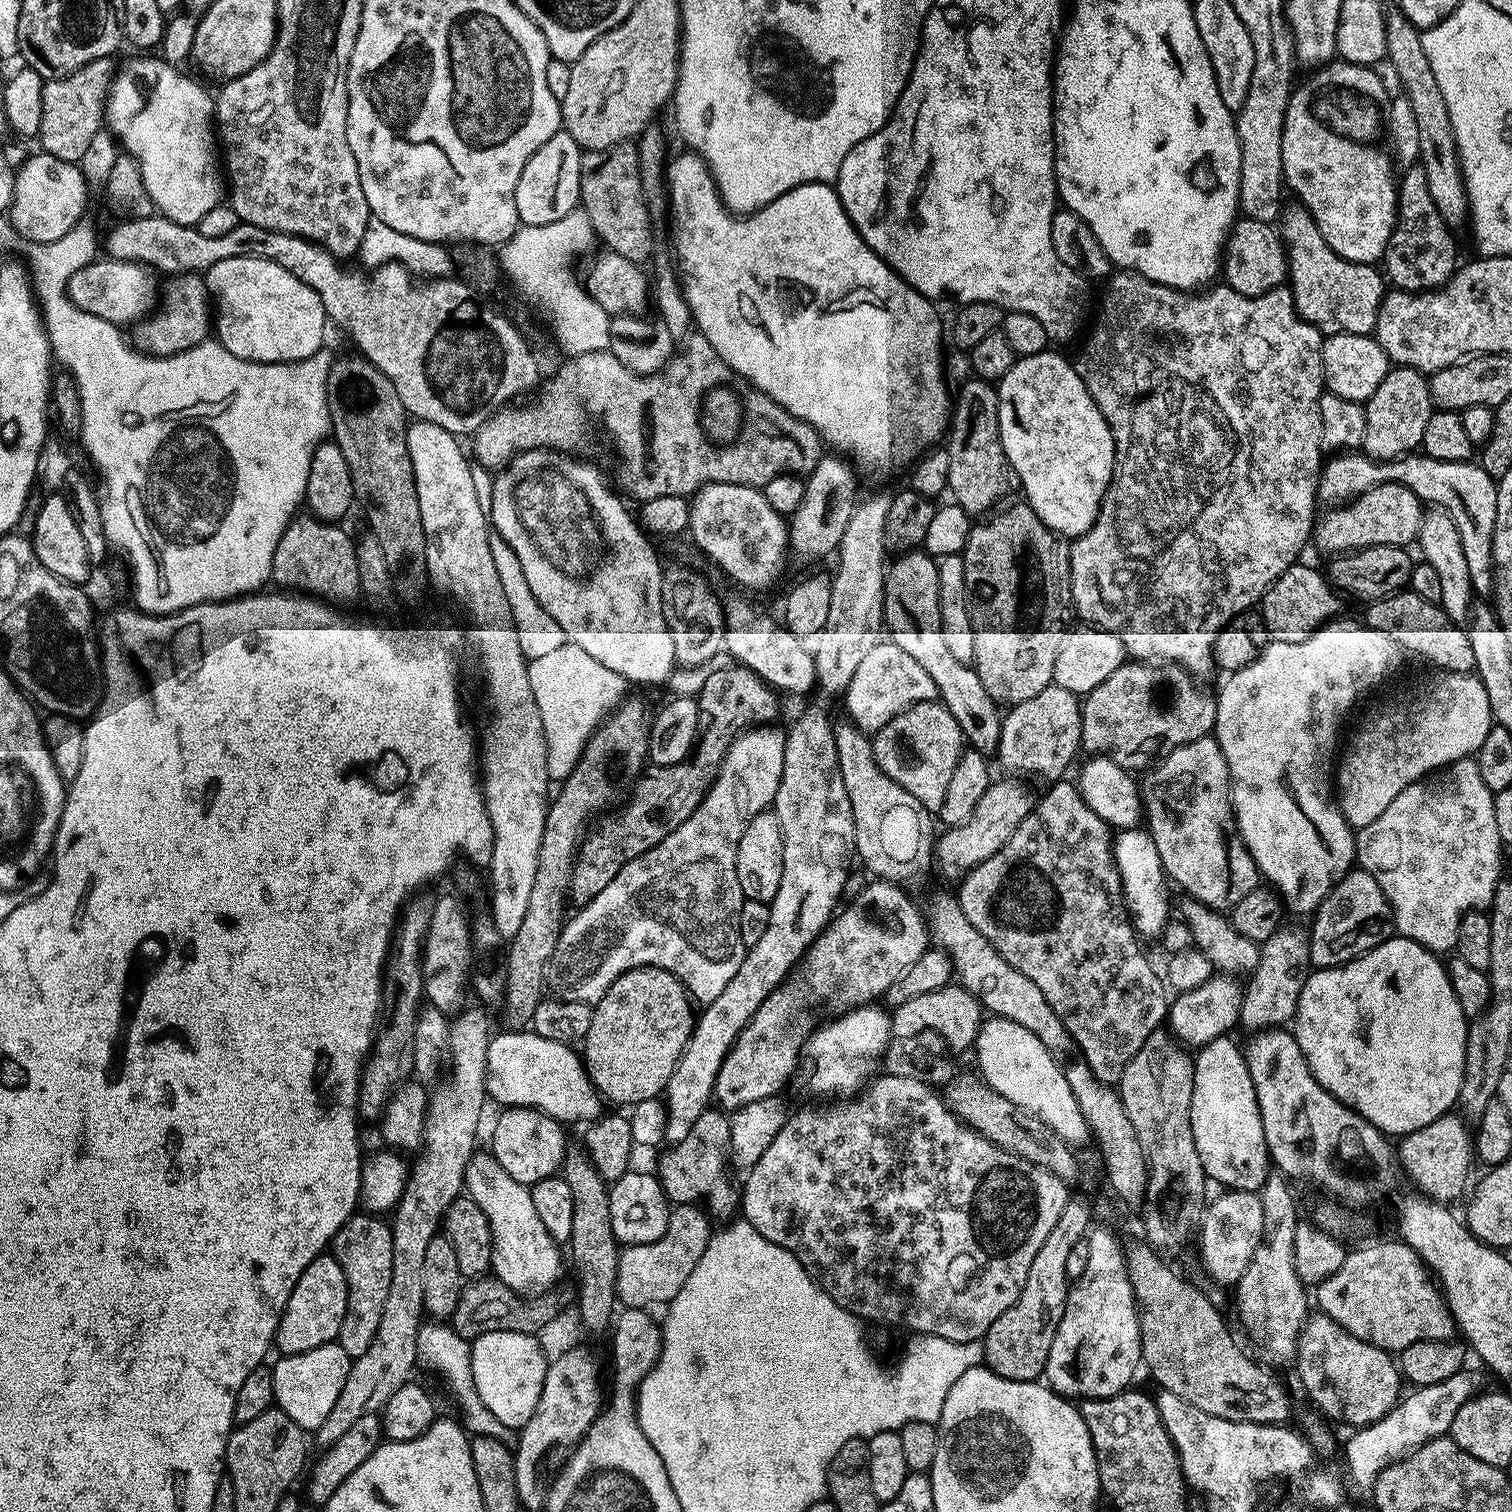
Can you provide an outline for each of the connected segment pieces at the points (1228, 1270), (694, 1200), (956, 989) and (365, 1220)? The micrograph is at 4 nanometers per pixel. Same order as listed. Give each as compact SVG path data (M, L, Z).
M1226 1190L1203 1209L1198 1229L1200 1260L1212 1280L1234 1286L1242 1278L1254 1250L1262 1242L1262 1202L1254 1192Z
M719 1107L705 1108L702 1114L698 1114L698 1122L690 1126L690 1134L667 1150L668 1157L660 1164L658 1179L669 1201L673 1205L699 1205L703 1202L717 1221L731 1221L740 1208L740 1192L737 1185L735 1188L730 1181L724 1180L724 1163L727 1165L730 1160L729 1117Z
M949 982L945 988L930 990L930 994L910 998L907 1002L902 1002L902 1006L891 1009L892 1034L895 1039L906 1039L923 1031L936 1031L953 1053L964 1052L967 1048L969 1051L980 1032L980 1012L982 1013L982 1005L977 997L969 994L959 983Z
M353 1214L340 1227L330 1245L330 1254L342 1266L348 1287L348 1313L342 1318L342 1330L338 1343L350 1357L366 1354L366 1346L382 1322L382 1310L386 1307L386 1294L390 1294L391 1271L394 1270L394 1250L392 1249L392 1230L376 1214Z

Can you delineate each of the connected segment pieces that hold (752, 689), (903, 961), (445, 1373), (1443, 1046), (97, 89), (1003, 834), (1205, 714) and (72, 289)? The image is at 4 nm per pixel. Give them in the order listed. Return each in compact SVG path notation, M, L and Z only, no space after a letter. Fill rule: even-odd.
M731 666L710 674L698 697L703 728L692 755L665 768L649 767L635 785L632 801L630 796L621 812L605 815L585 835L572 865L571 903L572 900L576 906L590 903L606 890L606 886L610 886L610 882L614 882L618 870L622 870L626 862L646 854L658 846L658 842L674 834L674 830L678 830L678 826L682 826L682 822L686 822L686 818L690 818L706 798L736 737L747 729L768 726L775 721L772 719L780 712L776 699L778 696L774 689L748 668Z
M873 879L871 883L853 898L852 905L844 913L841 911L820 933L808 949L802 967L791 977L790 982L775 988L766 1002L762 1002L750 1023L736 1035L716 1079L714 1100L721 1109L735 1110L750 1102L783 1093L784 1083L795 1074L796 1068L798 1072L805 1043L814 1031L812 1007L815 1004L820 1008L829 1008L832 1014L843 1014L875 1001L883 997L884 991L893 982L898 982L898 978L902 978L902 974L906 974L906 970L910 970L910 966L914 966L914 962L918 962L924 952L929 951L930 933L921 905L919 908L899 884L878 879Z
M426 1320L420 1325L416 1354L419 1363L432 1370L436 1370L443 1378L455 1400L461 1405L462 1426L471 1435L496 1437L504 1443L513 1439L513 1431L504 1426L500 1420L491 1417L476 1390L471 1368L471 1343L463 1339L456 1331L444 1322ZM512 1436L512 1437L511 1437Z
M1396 934L1374 946L1369 952L1355 956L1344 964L1333 968L1322 968L1313 971L1306 986L1302 986L1302 994L1298 998L1296 1015L1294 1017L1294 1035L1314 1078L1338 1102L1342 1102L1350 1110L1354 1110L1366 1122L1370 1122L1389 1138L1403 1138L1414 1130L1422 1130L1422 1126L1430 1126L1434 1118L1442 1118L1447 1112L1457 1107L1462 1086L1462 1074L1466 1066L1466 1034L1468 1033L1469 1018L1464 1016L1462 1006L1455 996L1454 988L1448 977L1445 961L1429 948L1424 948L1418 942L1408 940L1405 936Z
M103 56L74 74L57 80L45 80L42 90L42 126L38 137L39 146L54 158L75 164L90 147L94 134L102 130L104 124L104 101L108 99L108 88L114 79L112 56Z
M1003 778L997 782L989 783L986 794L982 794L978 806L974 806L974 814L964 824L957 824L939 833L934 849L934 864L948 880L959 882L964 875L978 867L986 858L994 858L1006 842L1018 830L1018 826L1032 813L1032 807L1037 797L1027 788L1025 781L1020 778Z
M1126 662L1102 686L1083 697L1083 751L1110 758L1129 770L1148 770L1178 746L1209 735L1216 727L1216 698L1207 696L1196 684L1181 664Z
M97 258L73 274L68 283L68 297L82 310L117 326L134 324L149 315L158 300L156 284L149 267L129 260Z

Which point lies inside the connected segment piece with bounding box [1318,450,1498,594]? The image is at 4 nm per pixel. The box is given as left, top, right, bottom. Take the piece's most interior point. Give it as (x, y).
(1462, 489)

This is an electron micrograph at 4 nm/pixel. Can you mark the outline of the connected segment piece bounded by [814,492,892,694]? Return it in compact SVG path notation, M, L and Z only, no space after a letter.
M876 492L857 501L855 510L850 514L846 534L842 534L837 572L830 576L826 626L822 626L814 640L816 683L819 691L837 694L847 692L854 678L854 670L858 670L862 658L866 658L866 654L881 643L886 575L884 527L891 501L892 496L884 492Z

